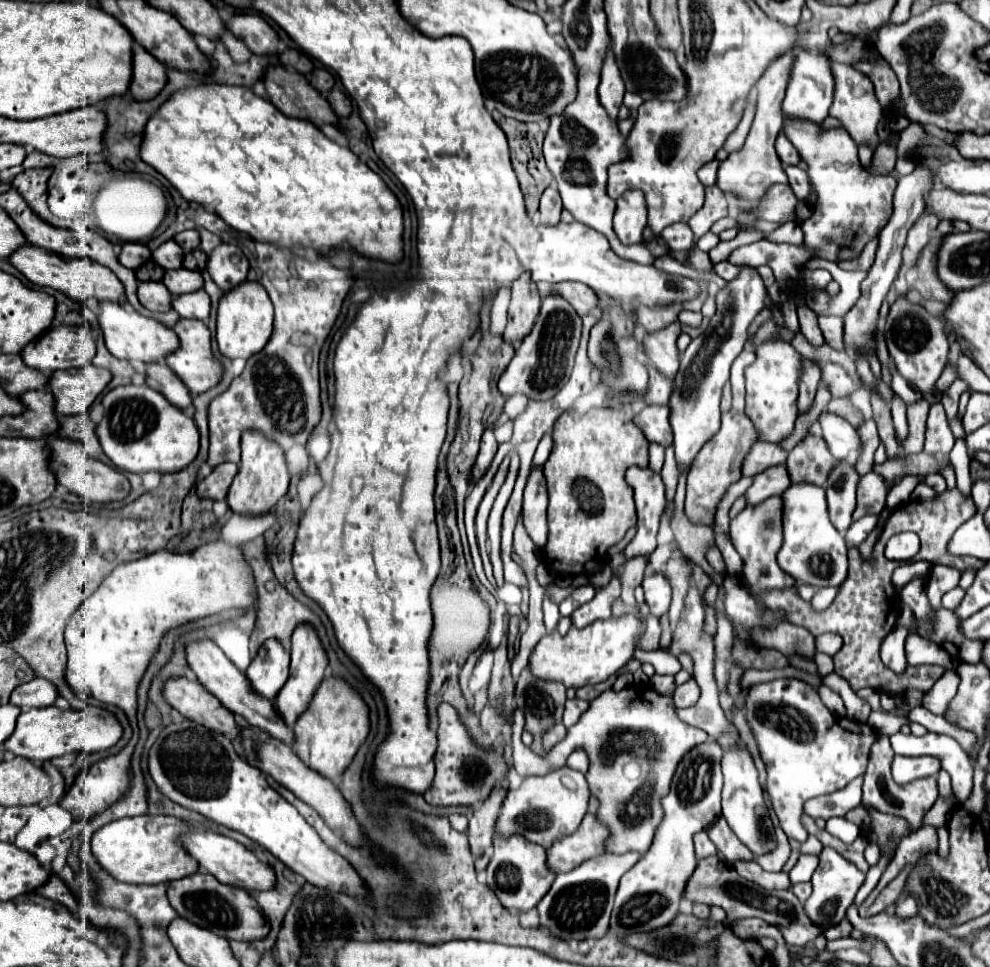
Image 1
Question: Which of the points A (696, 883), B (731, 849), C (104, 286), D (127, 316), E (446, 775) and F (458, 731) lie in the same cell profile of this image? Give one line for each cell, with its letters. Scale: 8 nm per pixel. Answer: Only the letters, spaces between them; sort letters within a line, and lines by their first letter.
A
B
C
D
E F

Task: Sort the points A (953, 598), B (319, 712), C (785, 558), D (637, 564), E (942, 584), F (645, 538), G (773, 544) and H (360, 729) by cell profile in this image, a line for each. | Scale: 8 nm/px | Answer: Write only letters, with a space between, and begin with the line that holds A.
A
B H
C
D
E
F
G

